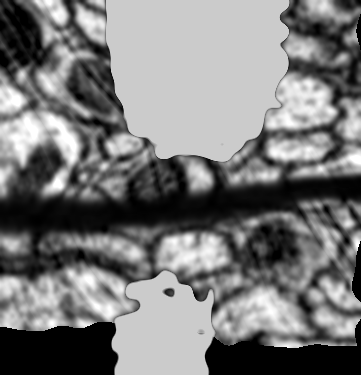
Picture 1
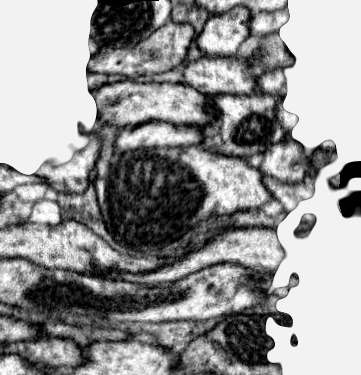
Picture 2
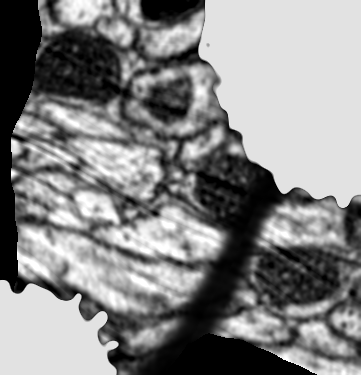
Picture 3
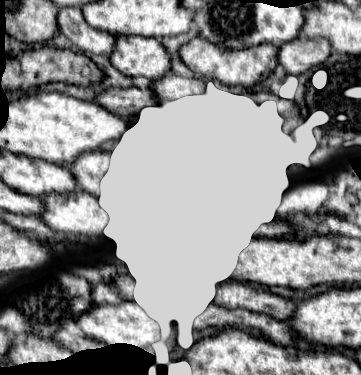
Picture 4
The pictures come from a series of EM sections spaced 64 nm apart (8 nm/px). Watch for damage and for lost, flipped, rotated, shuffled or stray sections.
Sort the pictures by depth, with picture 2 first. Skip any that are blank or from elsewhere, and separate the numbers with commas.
2, 3, 4, 1

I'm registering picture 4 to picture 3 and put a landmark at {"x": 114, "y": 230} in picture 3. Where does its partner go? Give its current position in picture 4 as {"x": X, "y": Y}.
{"x": 289, "y": 219}

